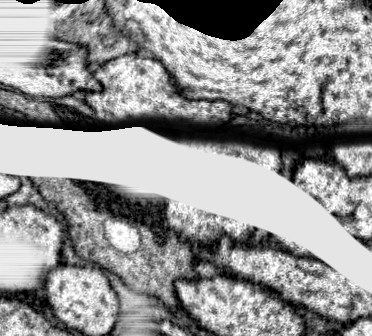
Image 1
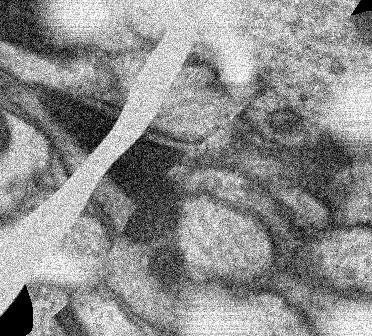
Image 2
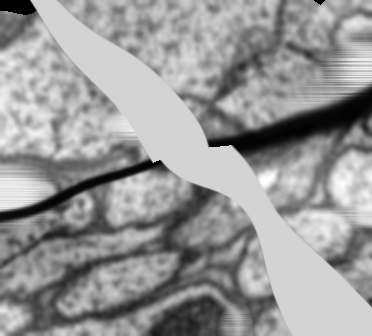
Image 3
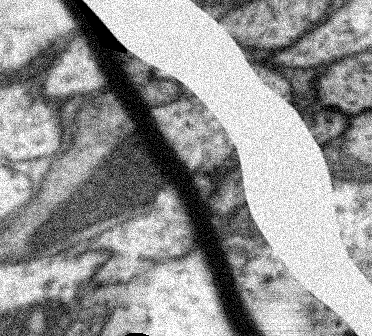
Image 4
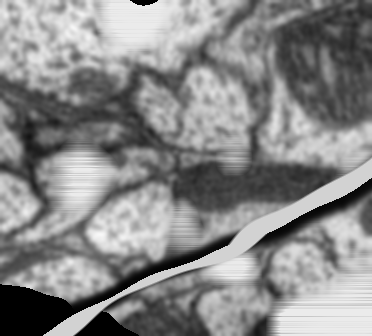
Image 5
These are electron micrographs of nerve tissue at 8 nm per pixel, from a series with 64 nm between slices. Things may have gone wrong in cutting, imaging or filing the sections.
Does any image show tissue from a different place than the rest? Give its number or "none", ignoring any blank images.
none

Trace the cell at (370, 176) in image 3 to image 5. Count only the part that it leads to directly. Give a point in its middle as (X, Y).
(304, 274)

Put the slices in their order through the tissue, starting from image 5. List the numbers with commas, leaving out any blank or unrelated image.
5, 2, 4, 1, 3

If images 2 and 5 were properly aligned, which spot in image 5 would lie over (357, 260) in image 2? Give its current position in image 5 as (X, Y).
(0, 209)

